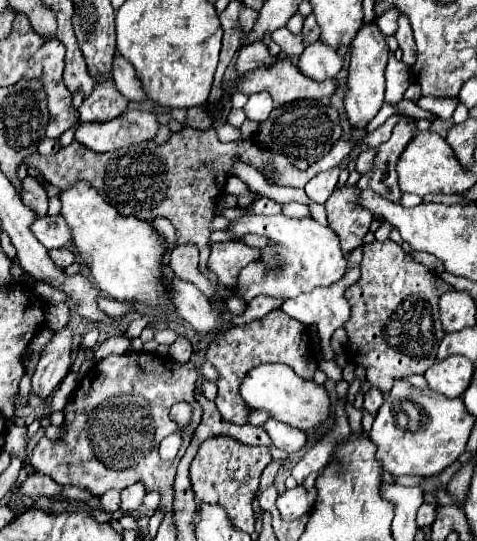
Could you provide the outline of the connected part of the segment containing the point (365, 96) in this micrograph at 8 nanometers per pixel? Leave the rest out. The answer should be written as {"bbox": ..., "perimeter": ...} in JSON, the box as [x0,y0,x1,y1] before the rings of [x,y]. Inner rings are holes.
{"bbox":[344,23,390,129],"perimeter":[[[366,23],[356,33],[352,45],[350,45],[350,67],[348,67],[348,85],[346,85],[346,97],[344,97],[344,109],[348,115],[348,121],[354,129],[366,127],[380,111],[384,103],[384,67],[388,61],[390,49],[384,43],[384,35],[376,27],[376,23]]]}

